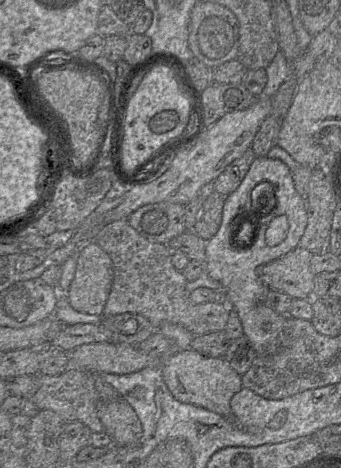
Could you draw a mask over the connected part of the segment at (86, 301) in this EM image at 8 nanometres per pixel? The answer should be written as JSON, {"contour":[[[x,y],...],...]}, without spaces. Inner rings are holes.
{"contour":[[[93,241],[80,248],[74,278],[64,295],[75,311],[89,315],[103,315],[112,283],[112,261]]]}

